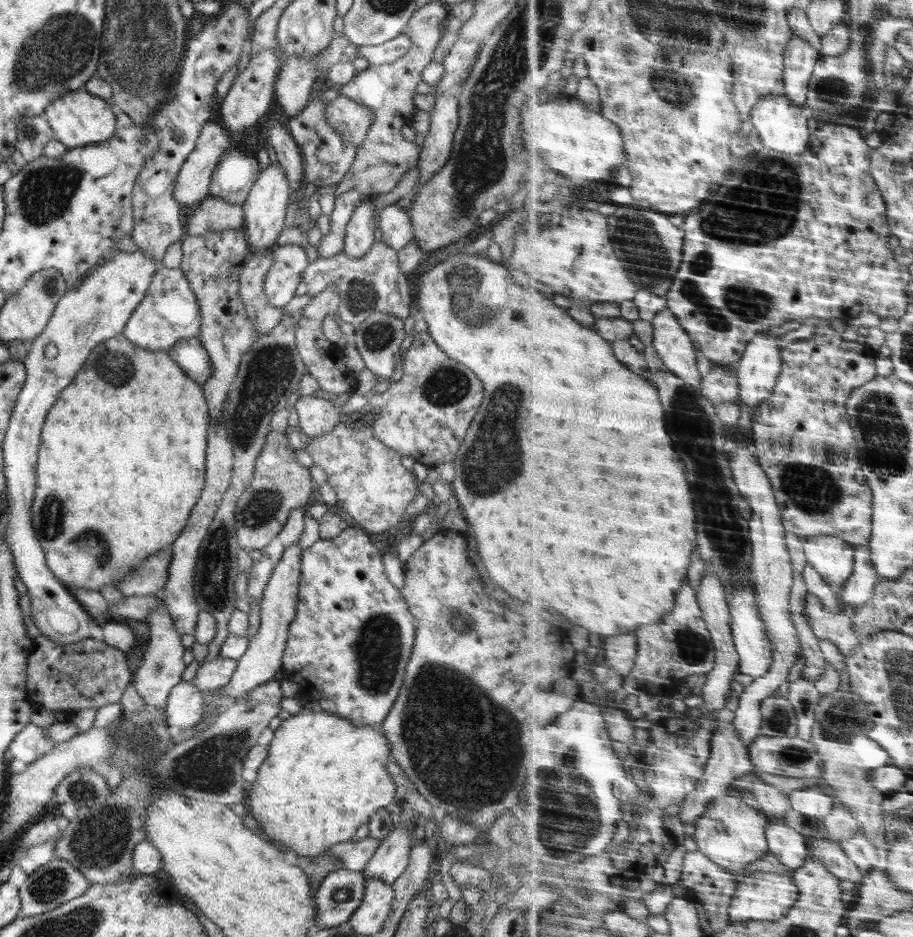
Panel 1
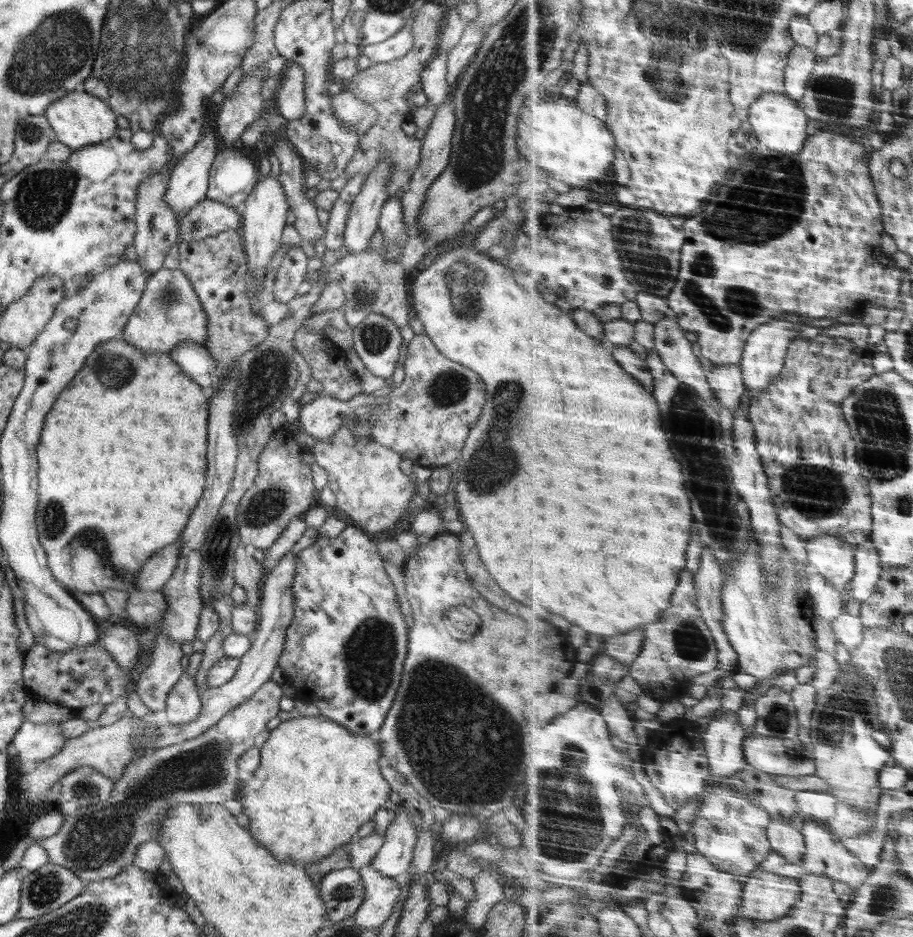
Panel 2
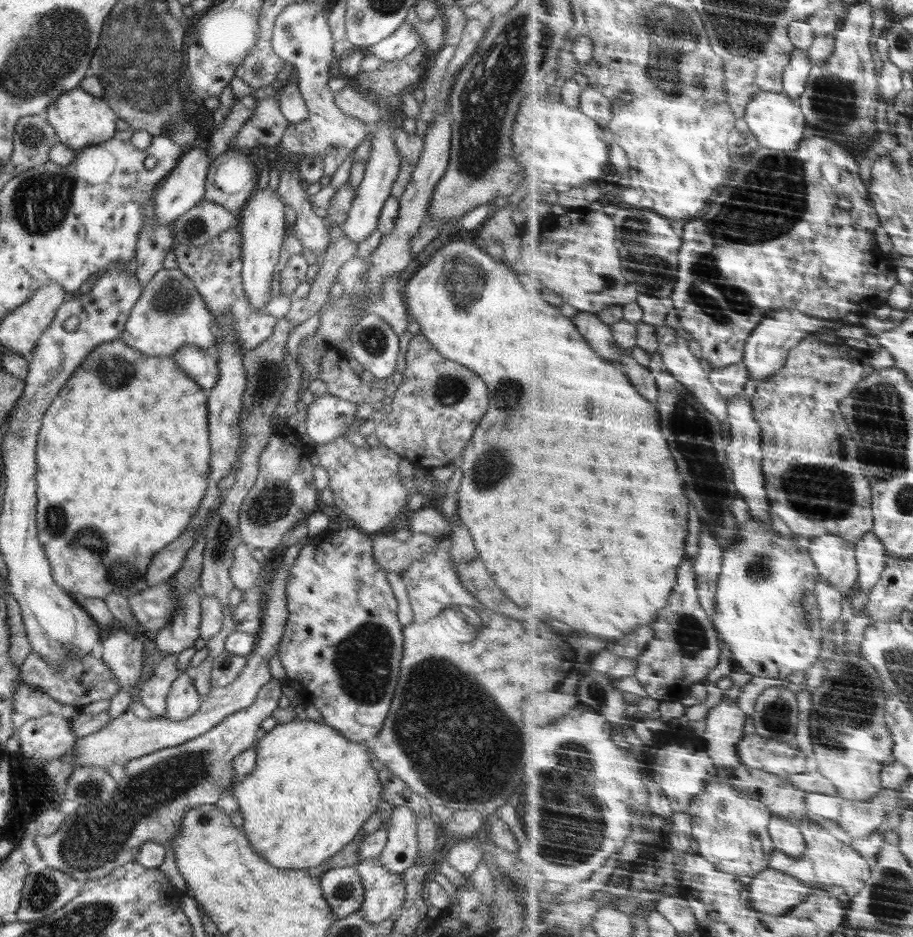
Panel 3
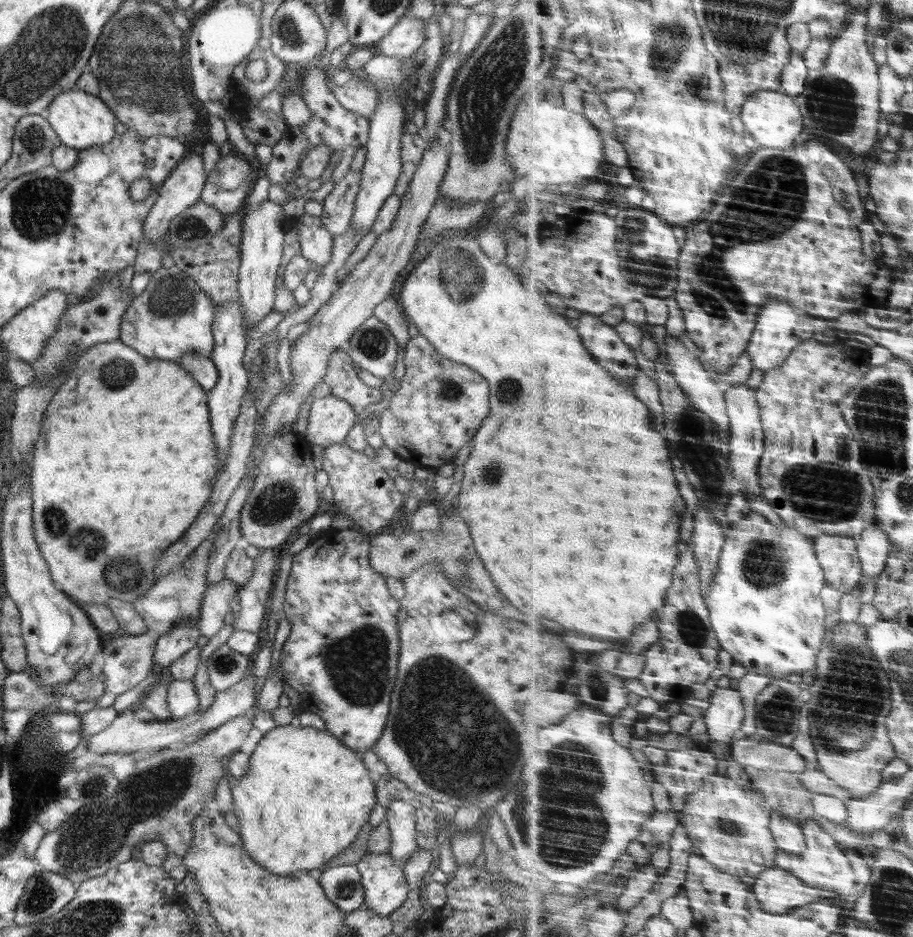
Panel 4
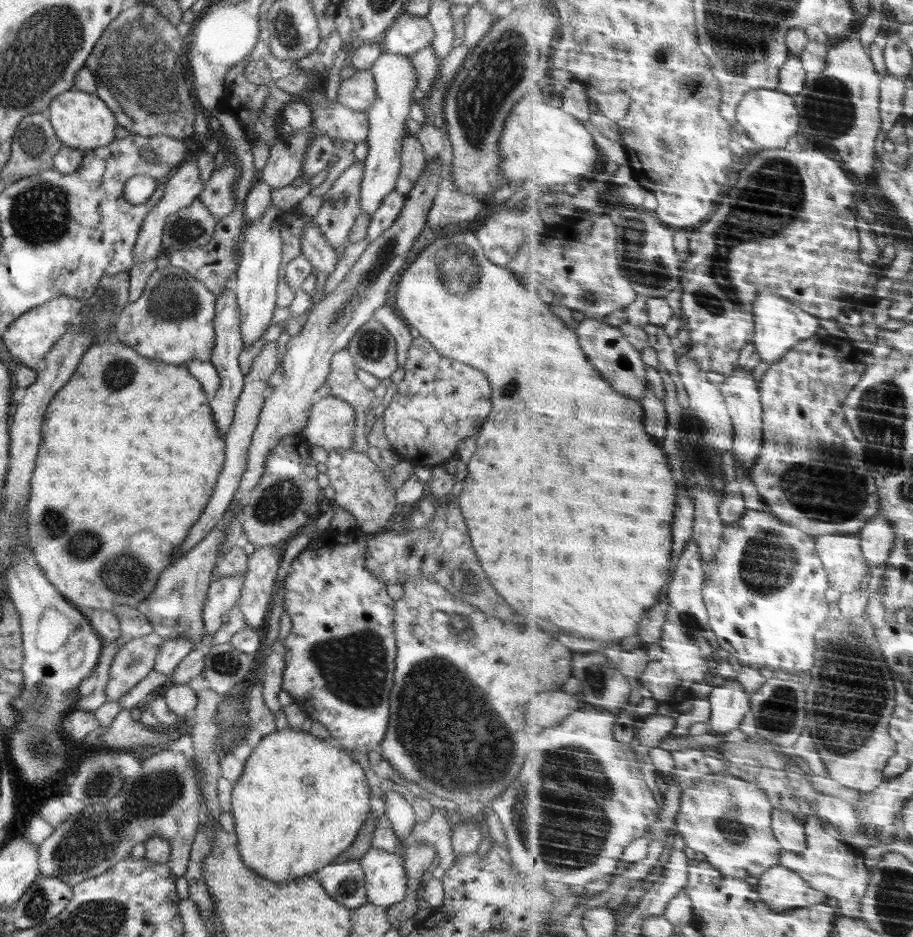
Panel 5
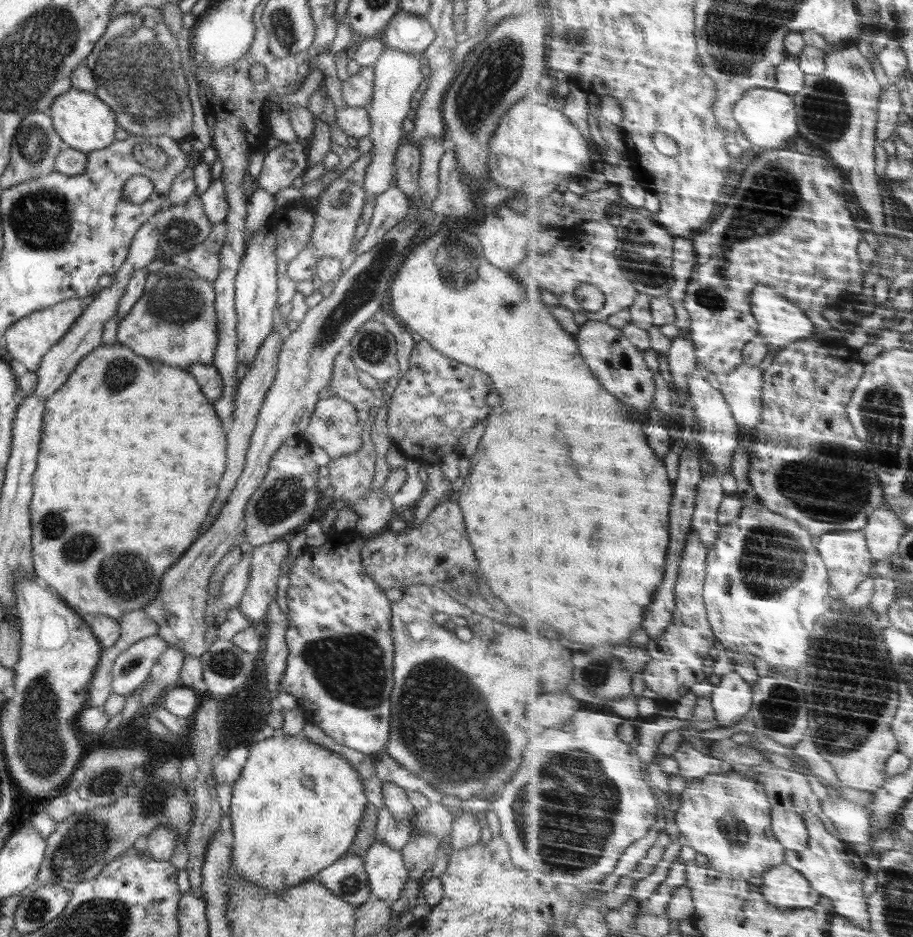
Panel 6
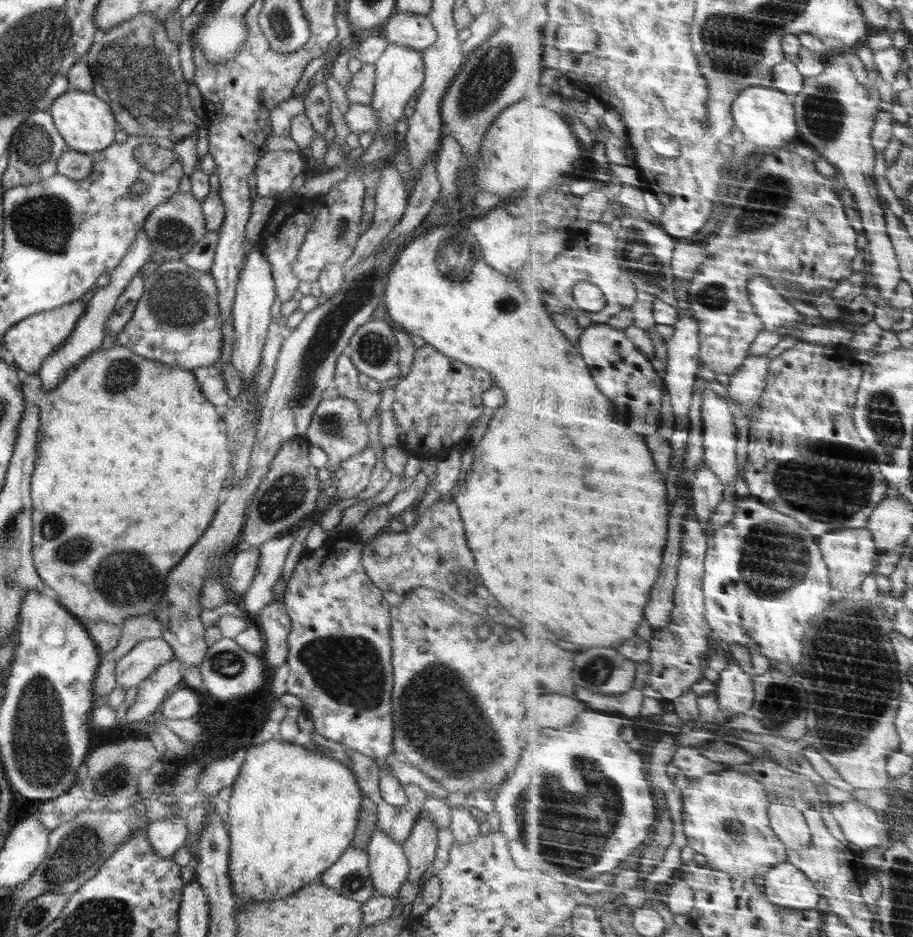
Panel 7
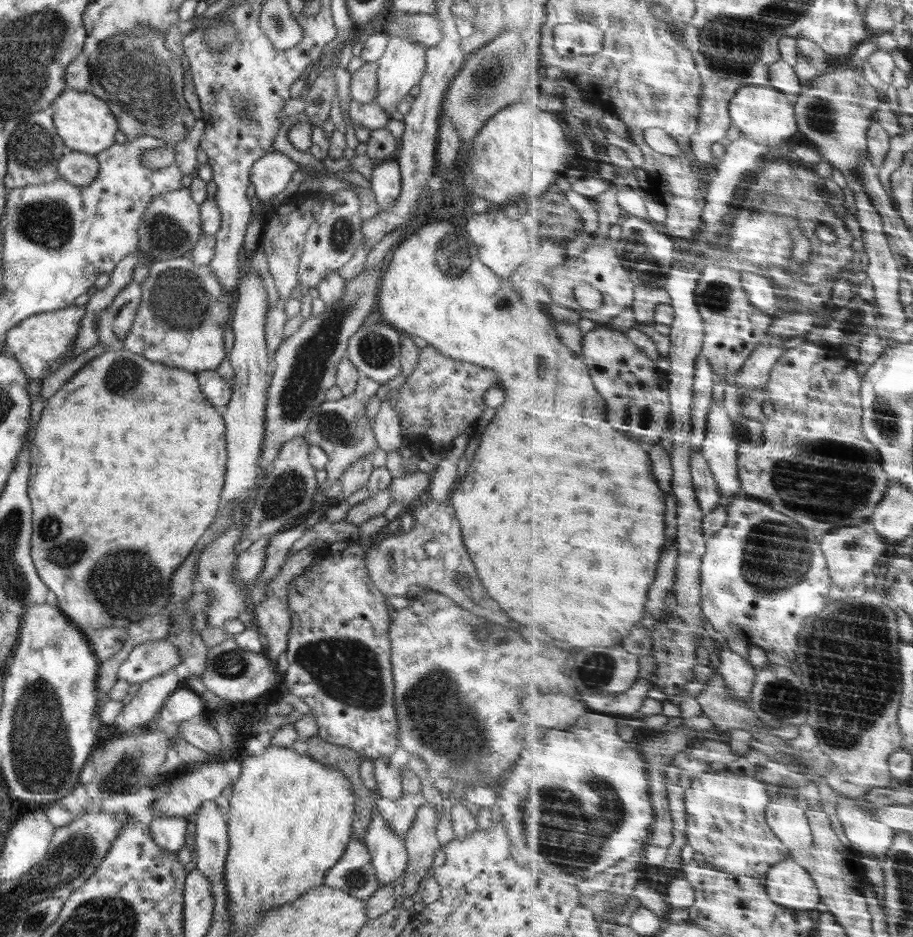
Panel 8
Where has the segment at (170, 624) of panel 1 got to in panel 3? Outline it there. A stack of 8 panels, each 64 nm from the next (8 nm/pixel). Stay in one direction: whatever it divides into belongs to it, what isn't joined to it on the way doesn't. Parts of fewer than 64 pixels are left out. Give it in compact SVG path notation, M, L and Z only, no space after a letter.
M166 653L160 664L152 670L150 677L142 684L140 702L150 710L153 718L164 717L167 711L167 694L170 692L171 684L180 674L177 669L178 655Z

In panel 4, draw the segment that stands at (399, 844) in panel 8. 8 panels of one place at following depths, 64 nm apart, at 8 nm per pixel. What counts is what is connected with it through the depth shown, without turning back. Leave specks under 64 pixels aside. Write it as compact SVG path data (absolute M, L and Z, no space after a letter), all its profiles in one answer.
M366 853L357 863L356 868L361 874L365 888L365 903L376 916L390 916L406 900L409 890L405 874L402 872L403 868L394 866L390 855Z

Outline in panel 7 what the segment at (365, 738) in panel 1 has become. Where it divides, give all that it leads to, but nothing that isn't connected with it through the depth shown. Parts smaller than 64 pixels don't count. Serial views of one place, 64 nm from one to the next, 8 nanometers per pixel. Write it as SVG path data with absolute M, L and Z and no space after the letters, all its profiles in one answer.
M263 736L260 744L247 749L245 761L231 787L229 877L237 905L251 900L284 899L307 884L320 881L321 874L332 867L353 842L362 796L357 778L352 769L339 760L310 750L306 745Z

